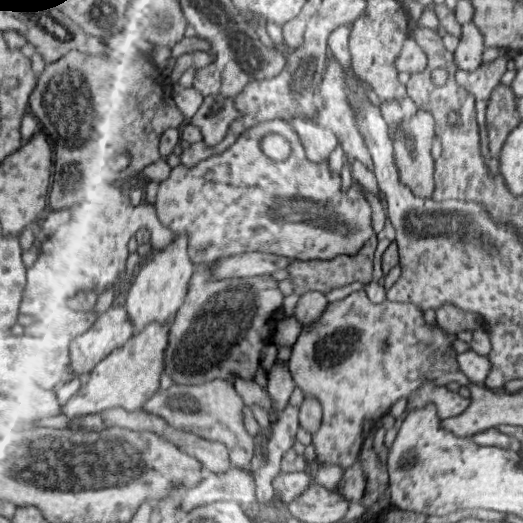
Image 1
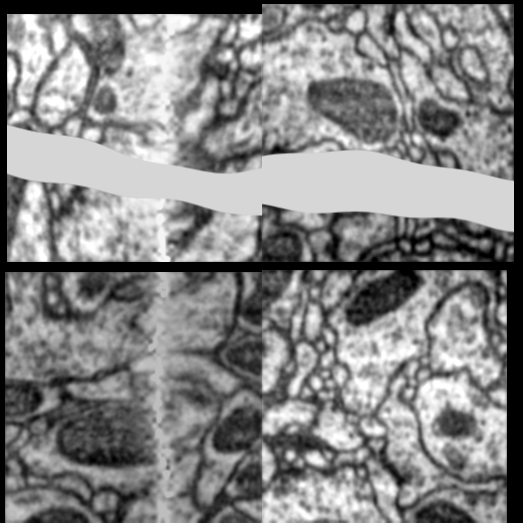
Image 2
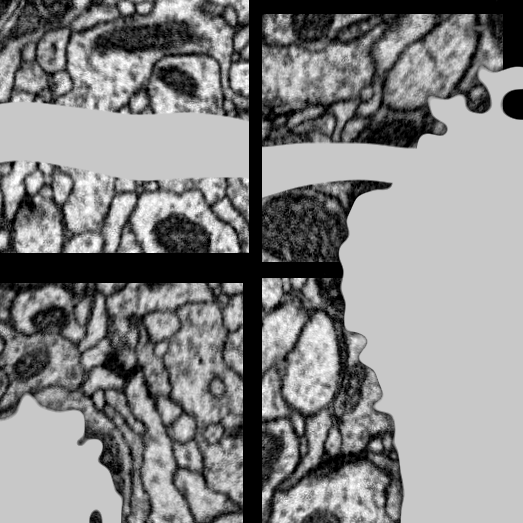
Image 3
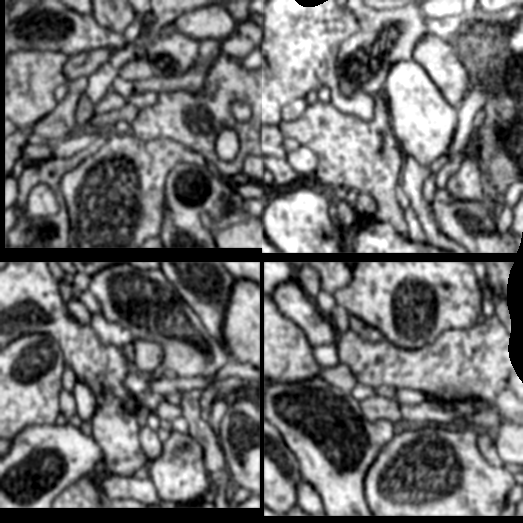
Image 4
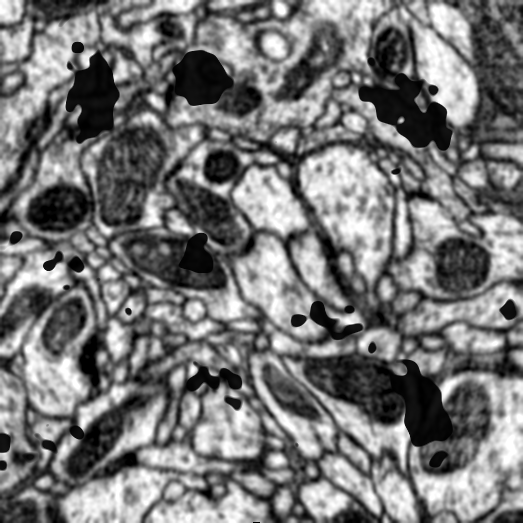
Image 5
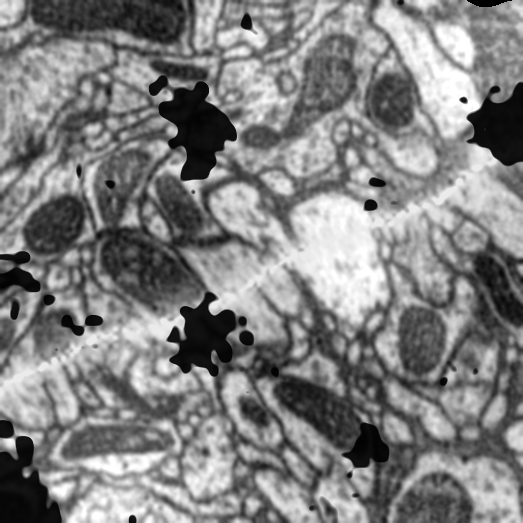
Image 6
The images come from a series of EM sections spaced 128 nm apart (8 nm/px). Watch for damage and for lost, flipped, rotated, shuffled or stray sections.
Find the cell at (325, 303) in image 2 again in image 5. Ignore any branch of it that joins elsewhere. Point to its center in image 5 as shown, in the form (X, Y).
(194, 311)

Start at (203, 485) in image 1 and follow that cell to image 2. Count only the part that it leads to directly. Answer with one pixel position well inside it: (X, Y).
(287, 412)

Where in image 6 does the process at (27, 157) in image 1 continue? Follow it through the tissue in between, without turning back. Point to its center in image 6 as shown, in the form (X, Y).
(445, 93)

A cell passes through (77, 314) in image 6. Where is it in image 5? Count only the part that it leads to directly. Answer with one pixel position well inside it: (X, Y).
(58, 372)

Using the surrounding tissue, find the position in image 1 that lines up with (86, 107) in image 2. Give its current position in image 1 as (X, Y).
(51, 190)

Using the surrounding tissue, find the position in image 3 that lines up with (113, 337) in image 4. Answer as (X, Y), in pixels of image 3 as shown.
(93, 41)

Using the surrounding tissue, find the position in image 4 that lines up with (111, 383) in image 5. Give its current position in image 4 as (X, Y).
(71, 419)

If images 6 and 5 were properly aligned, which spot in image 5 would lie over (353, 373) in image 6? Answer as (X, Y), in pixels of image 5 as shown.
(375, 330)

